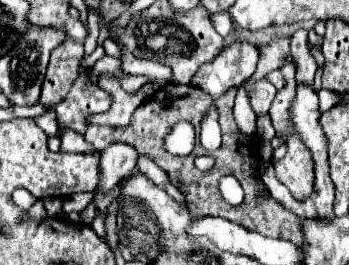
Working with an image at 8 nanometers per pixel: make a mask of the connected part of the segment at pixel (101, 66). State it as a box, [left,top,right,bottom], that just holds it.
[86,55,122,85]

